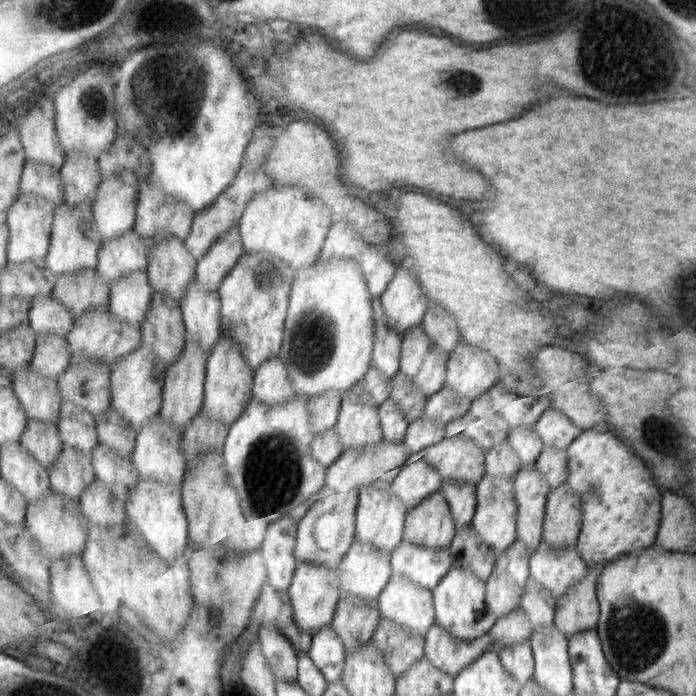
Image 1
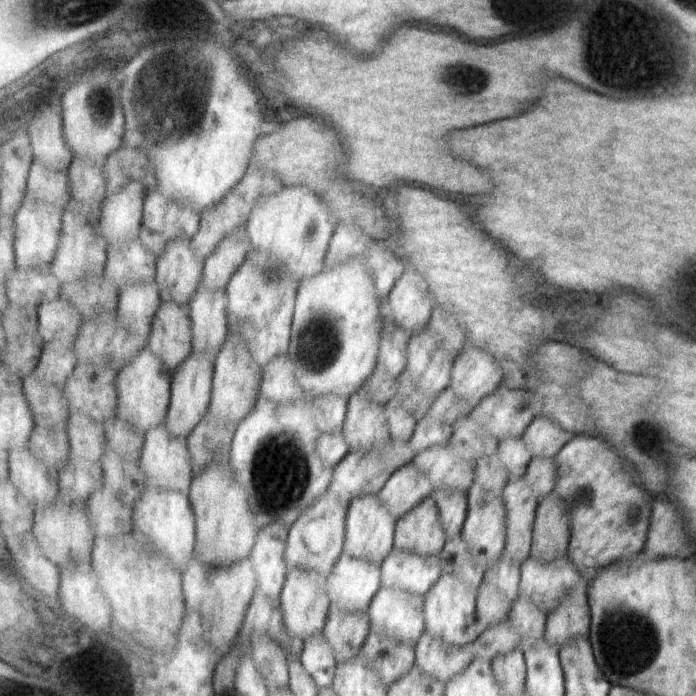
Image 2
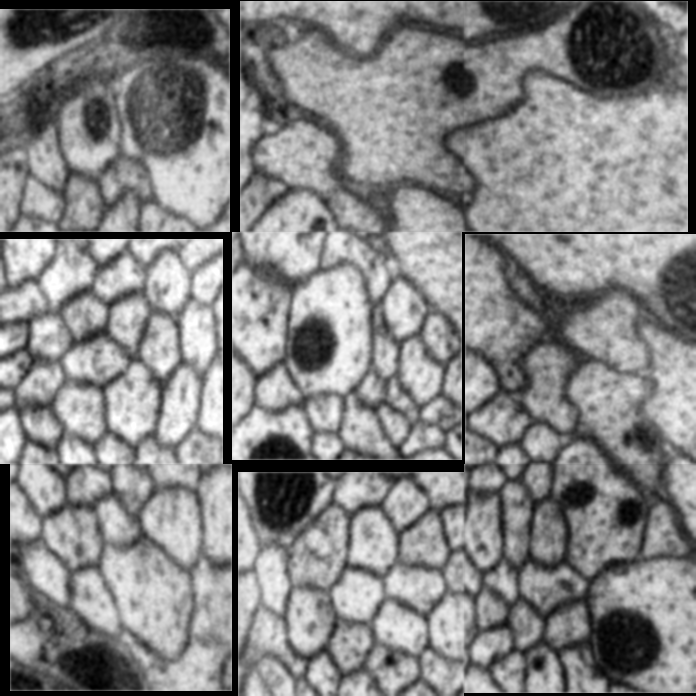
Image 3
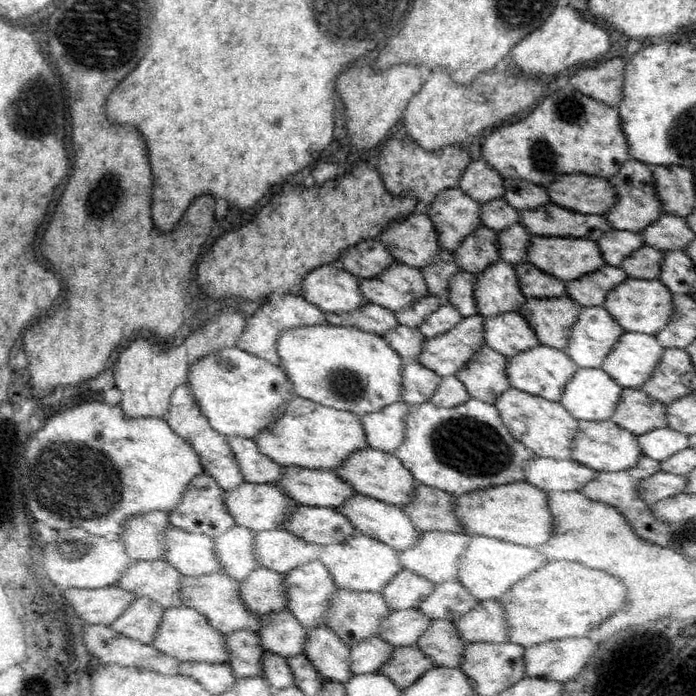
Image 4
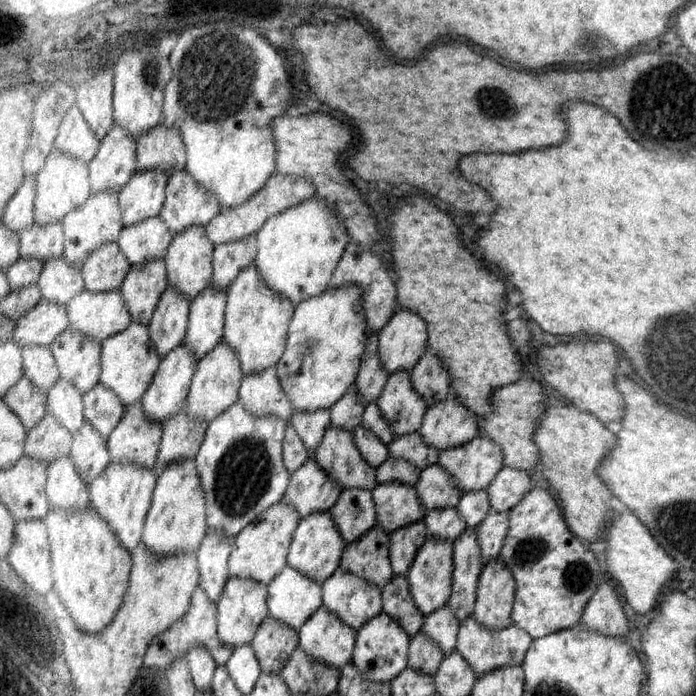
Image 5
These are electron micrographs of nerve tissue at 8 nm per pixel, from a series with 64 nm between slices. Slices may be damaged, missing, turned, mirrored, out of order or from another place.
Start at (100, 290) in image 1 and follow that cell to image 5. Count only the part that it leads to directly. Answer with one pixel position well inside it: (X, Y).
(105, 270)

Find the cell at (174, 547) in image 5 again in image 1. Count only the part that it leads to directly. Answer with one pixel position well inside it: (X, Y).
(218, 523)

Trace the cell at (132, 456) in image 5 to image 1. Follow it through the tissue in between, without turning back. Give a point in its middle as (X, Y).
(160, 452)

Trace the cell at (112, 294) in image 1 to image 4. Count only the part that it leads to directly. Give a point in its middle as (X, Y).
(280, 551)

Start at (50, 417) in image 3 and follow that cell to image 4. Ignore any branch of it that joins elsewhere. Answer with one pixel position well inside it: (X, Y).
(370, 653)

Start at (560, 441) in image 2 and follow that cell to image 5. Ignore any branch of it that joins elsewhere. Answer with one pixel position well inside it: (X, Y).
(511, 486)

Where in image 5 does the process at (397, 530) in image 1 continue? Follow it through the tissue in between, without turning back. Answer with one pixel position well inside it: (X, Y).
(318, 547)

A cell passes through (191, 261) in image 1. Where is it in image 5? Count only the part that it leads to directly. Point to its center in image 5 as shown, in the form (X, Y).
(190, 257)

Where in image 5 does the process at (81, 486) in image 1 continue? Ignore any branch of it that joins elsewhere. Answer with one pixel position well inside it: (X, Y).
(48, 442)

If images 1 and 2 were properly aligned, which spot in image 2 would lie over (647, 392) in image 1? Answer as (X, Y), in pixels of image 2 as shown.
(639, 396)

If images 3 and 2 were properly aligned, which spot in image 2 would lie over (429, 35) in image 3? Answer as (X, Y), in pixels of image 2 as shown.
(422, 35)

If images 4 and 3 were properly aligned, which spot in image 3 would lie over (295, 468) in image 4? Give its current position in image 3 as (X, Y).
(211, 327)

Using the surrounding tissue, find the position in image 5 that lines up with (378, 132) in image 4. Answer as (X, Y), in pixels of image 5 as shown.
(564, 383)

